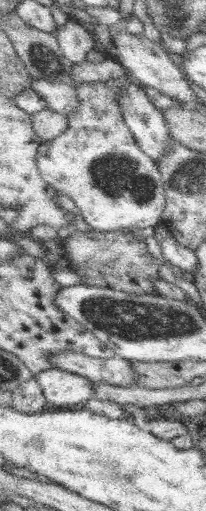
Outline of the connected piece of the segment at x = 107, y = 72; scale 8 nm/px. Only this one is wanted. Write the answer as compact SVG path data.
M114 59L104 60L101 63L86 61L82 64L75 64L72 68L72 79L76 86L85 82L106 82L122 78L122 76L127 76L126 69Z

